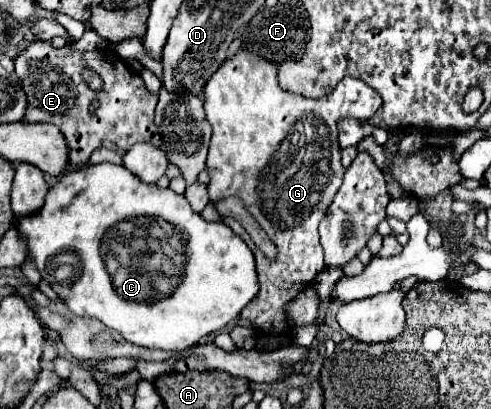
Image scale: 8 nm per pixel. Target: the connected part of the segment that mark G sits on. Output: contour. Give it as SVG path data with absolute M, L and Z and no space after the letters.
M239 51L231 61L225 61L207 81L203 93L207 121L213 125L213 137L207 157L209 197L211 201L219 201L231 195L241 197L247 211L257 219L257 223L265 229L265 233L277 247L277 257L269 263L269 259L255 247L255 243L247 239L247 245L255 255L261 291L241 311L241 317L251 321L253 329L259 329L263 333L289 333L291 323L287 317L287 305L301 291L313 285L315 277L325 269L317 225L325 217L329 203L339 191L345 173L341 165L341 147L337 143L337 119L369 119L381 107L381 97L369 85L353 77L345 77L335 87L335 91L323 99L307 99L299 95L293 97L293 93L279 89L277 67L249 51Z

